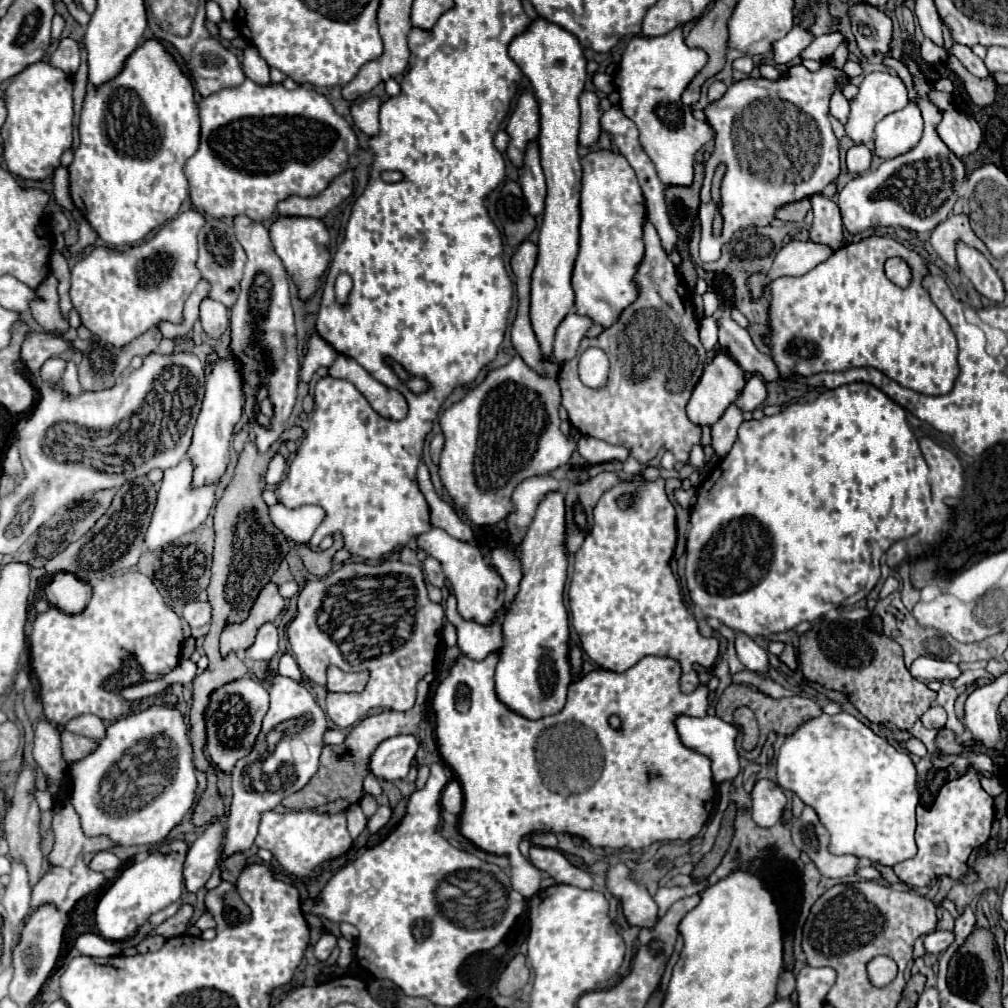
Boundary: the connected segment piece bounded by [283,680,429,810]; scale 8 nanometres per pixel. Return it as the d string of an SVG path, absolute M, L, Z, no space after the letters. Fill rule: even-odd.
M421 680L417 684L417 702L411 710L407 712L395 712L395 710L385 710L381 714L369 716L363 722L359 722L357 726L351 728L347 740L339 746L325 746L323 754L321 754L321 764L317 774L309 780L309 784L305 788L301 788L299 792L287 796L283 800L283 806L289 810L311 810L317 808L321 804L327 804L331 800L337 798L347 798L351 802L359 802L359 798L363 796L363 778L369 774L369 756L371 752L385 740L391 736L399 736L399 734L415 734L421 718L423 718L423 710L425 710L425 700L429 694L429 684L425 680Z

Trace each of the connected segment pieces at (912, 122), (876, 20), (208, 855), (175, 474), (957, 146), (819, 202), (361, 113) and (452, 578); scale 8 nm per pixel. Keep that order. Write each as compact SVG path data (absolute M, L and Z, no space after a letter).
M909 102L907 108L885 116L875 126L873 154L883 160L897 158L913 150L913 146L917 146L917 142L921 140L921 134L923 134L921 112L913 102Z
M853 4L849 8L849 18L853 36L865 58L873 58L875 54L887 56L891 52L893 24L885 12L869 4Z
M215 820L187 850L183 878L189 892L201 890L209 880L209 876L213 874L223 846L223 838L225 838L225 824Z
M189 458L181 460L177 466L165 470L159 494L157 494L157 506L151 518L151 524L147 528L145 534L145 548L149 552L159 552L165 546L173 544L177 538L193 532L197 526L201 526L207 516L209 510L215 502L215 490L217 486L205 486L205 488L191 488L191 472L193 472L193 464Z
M955 110L943 112L943 118L937 124L937 134L957 158L975 152L983 136L979 124L971 116L965 116Z
M815 194L811 196L811 210L813 224L809 228L809 240L829 246L831 250L839 250L845 244L839 206L833 200Z
M365 98L351 106L355 126L361 128L367 136L379 134L379 102L379 98Z
M431 528L429 532L417 536L417 546L425 550L429 556L437 558L443 566L443 572L447 580L453 586L453 592L457 596L459 604L459 614L465 620L475 620L481 624L489 624L495 616L497 610L503 608L503 594L505 594L505 582L503 578L489 568L489 564L481 558L481 552L475 544L461 542L451 538L445 530L441 528Z

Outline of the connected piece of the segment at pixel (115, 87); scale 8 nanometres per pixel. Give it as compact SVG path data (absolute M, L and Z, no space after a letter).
M157 40L143 42L125 62L123 72L101 88L87 86L79 122L81 144L69 166L71 198L99 238L111 248L133 246L151 230L177 216L189 194L183 164L199 146L199 114L189 78Z

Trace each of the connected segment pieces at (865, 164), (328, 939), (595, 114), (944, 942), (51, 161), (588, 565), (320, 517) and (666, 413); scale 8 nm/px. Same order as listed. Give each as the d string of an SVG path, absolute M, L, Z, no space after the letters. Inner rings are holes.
M863 144L853 146L846 154L846 166L850 174L862 173L870 168L871 152L867 152L867 148Z
M321 934L319 942L315 944L315 958L325 962L335 946L337 946L337 938L333 934Z
M583 92L579 98L581 104L581 130L579 130L579 144L585 148L591 148L597 144L601 126L599 118L603 114L599 106L599 98L595 92Z
M935 930L923 938L923 948L927 954L941 954L947 950L947 946L953 942L953 932Z
M45 60L17 74L5 90L7 120L1 126L3 158L9 172L25 180L45 180L59 168L61 154L73 142L73 82L71 76Z
M639 474L633 476L629 482L619 482L615 488L607 490L599 504L595 506L595 524L591 528L591 534L585 538L581 550L575 554L575 572L573 572L573 578L571 578L571 588L569 588L569 608L571 608L571 616L573 616L573 628L577 630L579 638L581 638L581 648L589 654L591 660L595 660L601 668L605 670L611 670L611 672L625 672L629 670L631 666L635 666L641 658L645 656L667 656L667 658L673 658L681 664L681 670L683 670L683 676L681 676L681 690L685 694L693 692L697 686L699 686L699 680L697 680L697 674L693 674L693 664L701 664L705 668L711 668L717 654L719 654L719 640L717 638L703 638L699 632L697 632L697 622L685 606L683 606L683 600L681 600L681 588L671 572L671 566L669 566L669 560L673 556L673 550L675 550L675 540L677 540L677 534L675 534L675 508L673 504L669 502L667 494L665 494L665 480L663 478L657 478L655 482L653 480L643 480ZM621 496L635 496L635 500L631 500L629 508L621 508L619 506L619 498Z
M275 504L269 512L273 524L297 544L309 544L317 526L325 520L325 510L321 510L321 506L299 506L291 510Z
M645 222L643 238L645 258L637 272L639 298L611 328L595 338L584 337L578 351L598 347L607 352L611 360L607 384L599 390L587 388L580 380L573 385L575 360L561 366L557 382L563 392L563 408L581 434L625 446L641 464L653 460L659 450L669 450L677 462L687 464L691 448L701 442L701 426L687 418L685 406L705 370L707 350L699 340L699 320L695 318L691 292L681 284L677 266L663 250L651 222Z

